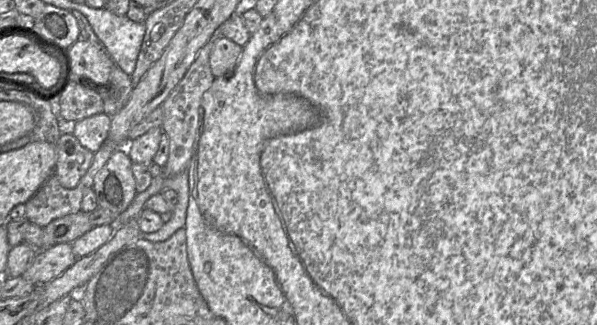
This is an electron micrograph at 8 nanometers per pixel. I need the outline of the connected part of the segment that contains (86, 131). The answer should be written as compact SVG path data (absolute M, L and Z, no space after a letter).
M102 112L76 121L74 124L67 124L62 119L61 122L63 132L69 127L70 132L78 139L80 144L95 153L108 138L111 118L108 114Z

